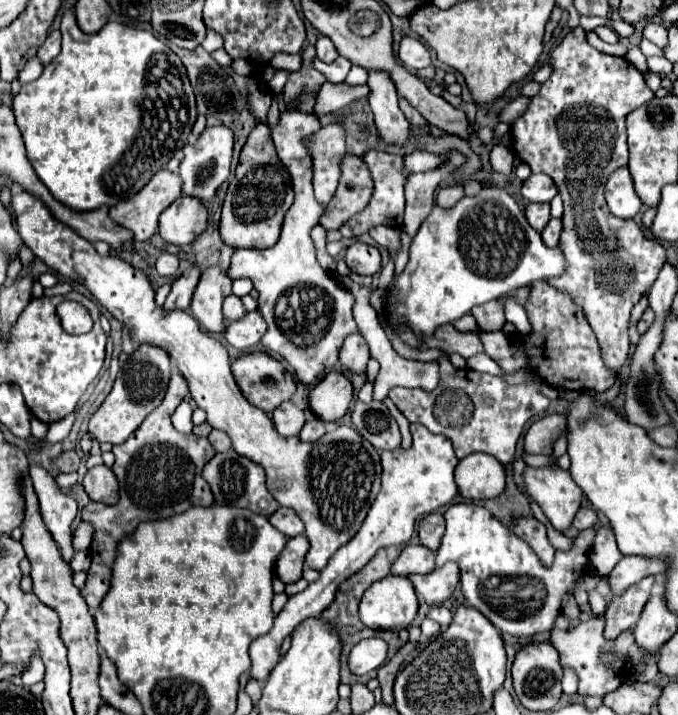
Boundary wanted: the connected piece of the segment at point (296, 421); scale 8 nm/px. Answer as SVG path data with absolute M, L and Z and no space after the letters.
M283 402L271 414L271 420L275 422L275 428L281 436L297 436L299 430L303 428L303 424L305 424L305 414L293 402Z

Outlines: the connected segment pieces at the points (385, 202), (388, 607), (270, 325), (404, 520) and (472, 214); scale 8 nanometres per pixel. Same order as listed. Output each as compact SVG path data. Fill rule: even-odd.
M369 150L367 156L365 156L365 162L367 162L369 172L371 172L371 178L375 182L373 196L371 196L369 204L365 206L365 210L361 210L355 216L351 216L339 228L339 232L343 234L343 238L353 238L353 236L365 234L371 226L377 226L377 224L391 226L391 228L401 228L401 222L403 222L403 210L405 210L405 196L403 196L403 186L405 186L403 158L401 156L387 154L387 152L379 152L379 150Z
M393 576L373 582L361 598L359 618L367 628L399 632L417 616L417 596L411 580Z
M281 112L279 126L271 128L277 154L283 166L289 170L295 190L295 202L285 214L281 236L273 248L267 250L237 250L231 258L231 278L249 278L259 290L259 312L267 322L267 332L261 344L279 356L283 356L295 370L297 380L311 384L327 366L339 362L339 348L343 340L359 332L353 318L355 298L345 290L331 274L327 274L317 258L311 230L319 224L325 206L313 196L311 156L301 144L301 138L319 130L321 122L315 114Z
M411 424L411 436L413 436L413 444L409 450L397 448L393 452L381 454L381 466L383 466L381 492L377 494L359 534L355 534L355 538L351 538L351 542L347 542L347 546L341 546L331 556L331 562L325 566L321 576L307 586L307 590L303 590L295 596L289 596L289 602L285 604L285 608L275 616L273 628L267 634L263 634L251 642L249 676L253 680L257 680L259 684L263 684L267 680L273 666L277 664L281 642L285 640L287 634L291 634L295 630L297 624L301 624L301 620L319 616L335 600L335 592L337 592L339 584L345 582L355 572L359 572L377 554L377 550L389 548L389 546L401 546L403 542L407 544L413 534L415 518L423 516L423 514L431 514L433 510L449 504L453 500L453 496L457 494L457 484L455 484L453 476L455 476L455 468L457 468L459 460L455 458L451 440L429 432L423 424Z
M483 186L475 198L463 198L455 208L441 210L433 208L431 216L421 224L417 236L413 238L409 250L409 262L401 274L393 280L395 292L389 292L385 304L385 316L391 328L409 326L419 342L431 336L439 326L453 324L461 316L469 314L473 306L509 296L517 288L529 286L533 282L547 282L557 278L567 270L567 260L561 248L547 248L541 234L531 228L525 214L519 210L517 202L501 188Z

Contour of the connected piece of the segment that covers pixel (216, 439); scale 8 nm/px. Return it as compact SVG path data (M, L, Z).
M211 430L209 442L213 444L213 448L217 452L223 452L223 450L229 450L231 448L231 438L227 438L227 434L223 430Z

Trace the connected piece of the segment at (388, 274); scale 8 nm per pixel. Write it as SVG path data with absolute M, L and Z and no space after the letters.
M393 258L389 260L389 262L382 267L379 275L379 283L378 288L381 290L387 290L389 285L391 284L392 278L394 276L394 262Z

